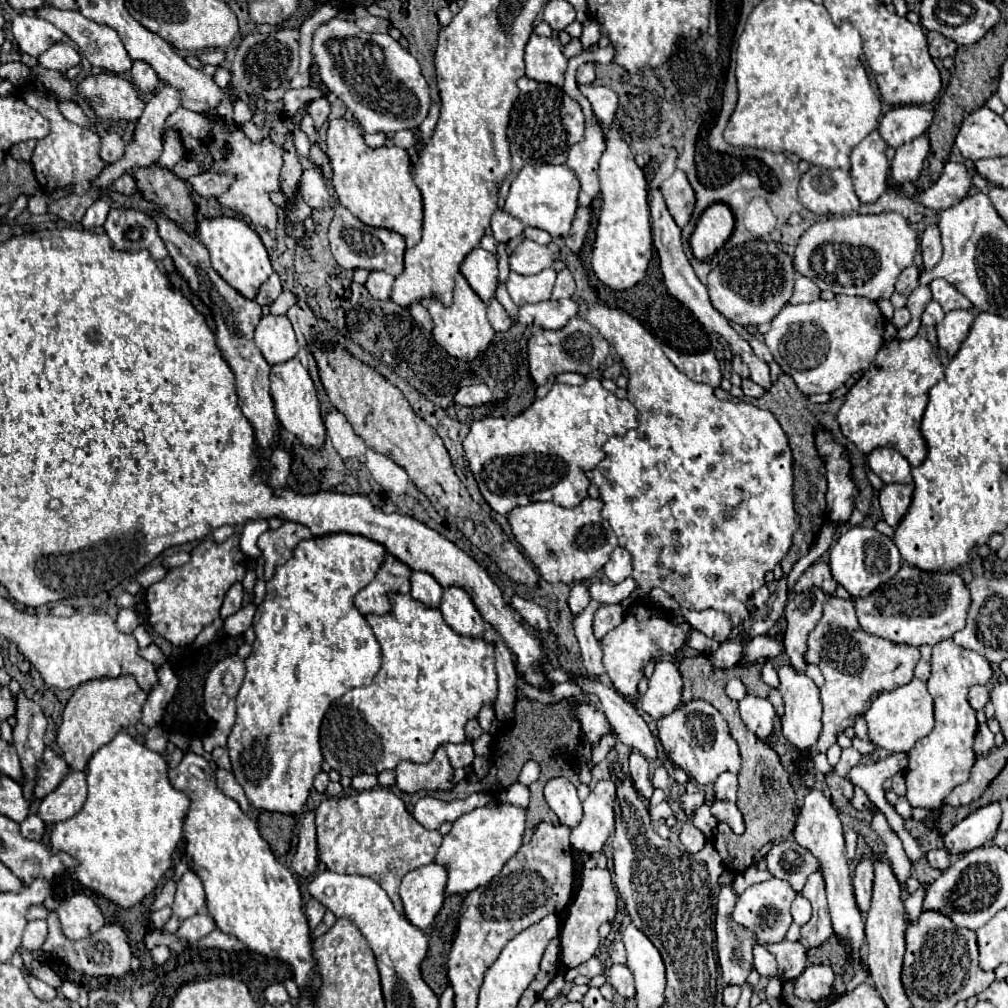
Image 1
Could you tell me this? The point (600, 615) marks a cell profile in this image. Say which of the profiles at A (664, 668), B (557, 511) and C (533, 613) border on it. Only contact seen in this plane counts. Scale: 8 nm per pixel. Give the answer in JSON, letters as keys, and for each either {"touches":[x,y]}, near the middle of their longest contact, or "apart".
{"A":"apart","B":"apart","C":"apart"}

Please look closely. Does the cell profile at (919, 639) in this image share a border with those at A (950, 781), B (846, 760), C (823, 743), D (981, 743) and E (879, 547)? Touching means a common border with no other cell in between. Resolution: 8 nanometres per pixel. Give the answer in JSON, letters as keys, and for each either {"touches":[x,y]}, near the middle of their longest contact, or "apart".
{"A":{"touches":[941,640]},"B":"apart","C":{"touches":[876,635]},"D":"apart","E":{"touches":[880,585]}}

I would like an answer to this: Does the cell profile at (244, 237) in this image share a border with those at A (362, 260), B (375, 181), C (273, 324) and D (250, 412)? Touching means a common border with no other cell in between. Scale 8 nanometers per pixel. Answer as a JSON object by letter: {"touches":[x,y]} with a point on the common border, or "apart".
{"A":"apart","B":"apart","C":"apart","D":{"touches":[218,272]}}

